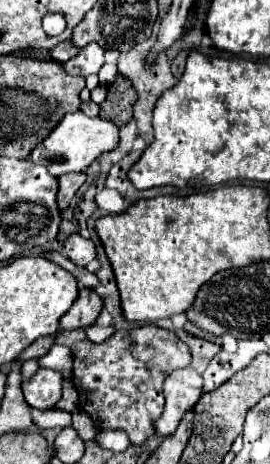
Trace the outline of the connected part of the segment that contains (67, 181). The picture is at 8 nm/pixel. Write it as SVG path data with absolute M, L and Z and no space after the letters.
M67 173L67 175L59 177L59 197L57 197L57 205L59 205L61 211L65 211L69 207L73 195L85 183L85 179L87 179L85 173Z

